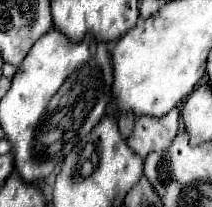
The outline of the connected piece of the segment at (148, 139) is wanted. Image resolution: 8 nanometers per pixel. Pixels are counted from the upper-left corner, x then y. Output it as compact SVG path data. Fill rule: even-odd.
M173 108L165 118L155 120L149 116L141 116L135 120L135 128L127 144L135 154L145 158L149 152L163 152L171 146L175 134L179 130L179 108Z

